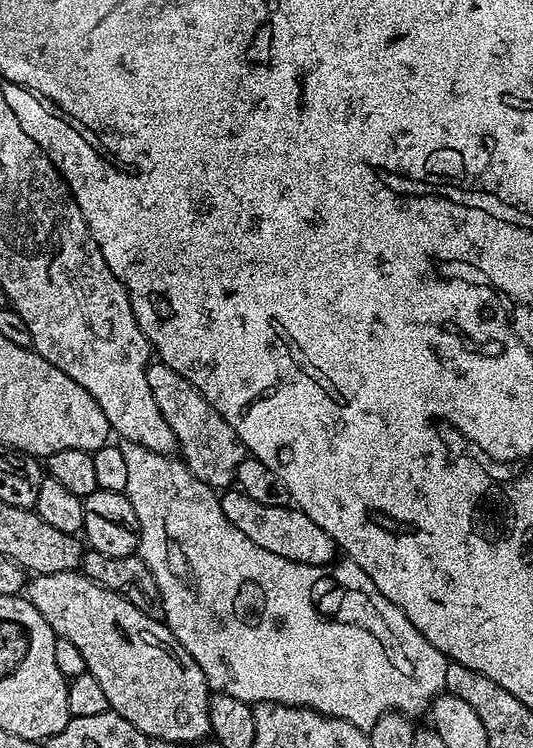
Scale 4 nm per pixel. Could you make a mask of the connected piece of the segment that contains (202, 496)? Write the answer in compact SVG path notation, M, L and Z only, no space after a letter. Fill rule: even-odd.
M124 440L119 447L122 450L122 458L126 461L126 495L130 498L130 506L134 506L134 514L138 514L140 523L138 555L152 572L160 591L160 601L164 607L163 619L169 630L178 638L180 645L192 655L194 662L198 662L213 693L225 692L253 706L267 702L312 708L322 716L333 716L367 730L387 712L403 712L412 718L416 718L419 712L427 713L432 701L445 691L444 679L450 663L448 657L442 655L430 642L426 642L426 638L410 623L406 614L402 614L398 606L394 606L380 593L378 586L370 582L367 574L353 560L344 558L327 566L306 566L290 562L286 558L278 558L278 554L270 554L270 550L254 546L254 542L250 542L250 538L246 538L246 534L238 530L238 526L233 526L226 519L226 514L222 514L217 489L194 478L192 471L184 465L183 459L173 458L171 455L163 456L130 440Z

